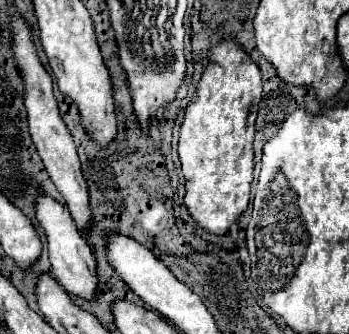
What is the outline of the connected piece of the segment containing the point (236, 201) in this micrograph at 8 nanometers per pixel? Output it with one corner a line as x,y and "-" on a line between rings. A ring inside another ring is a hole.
222,39
220,43
212,45
208,63
196,85
196,93
186,107
184,121
180,125
178,155
182,161
182,173
186,177
184,203
192,219
214,235
226,233
228,227
248,209
250,183
254,171
254,151
252,151
254,121
260,99
262,99
262,71
252,61
252,57
238,43
232,43
230,39
-
208,181
212,181
214,187
208,187

